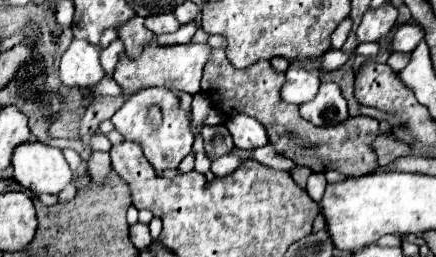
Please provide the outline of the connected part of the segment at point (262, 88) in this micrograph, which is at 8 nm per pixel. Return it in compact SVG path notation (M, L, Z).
M209 36L207 40L207 46L211 48L211 60L207 60L205 68L203 68L203 82L201 82L201 92L209 96L211 100L211 106L221 110L225 118L231 118L231 116L237 116L237 114L249 114L253 118L257 118L265 130L267 130L267 136L269 136L269 144L273 144L273 148L291 158L297 166L307 166L309 170L313 172L327 172L327 170L337 170L345 176L363 176L363 174L369 174L377 168L377 154L373 150L373 140L377 136L385 136L385 134L393 134L393 124L389 122L379 122L379 120L373 120L373 118L367 118L367 116L349 116L343 124L337 124L333 128L321 128L321 126L315 126L307 120L301 118L299 114L299 108L293 106L293 104L287 104L281 96L279 96L279 90L285 82L285 76L283 74L277 74L269 62L257 62L253 64L251 68L243 68L243 70L237 70L235 66L231 66L231 62L227 60L225 56L225 38L223 36Z

